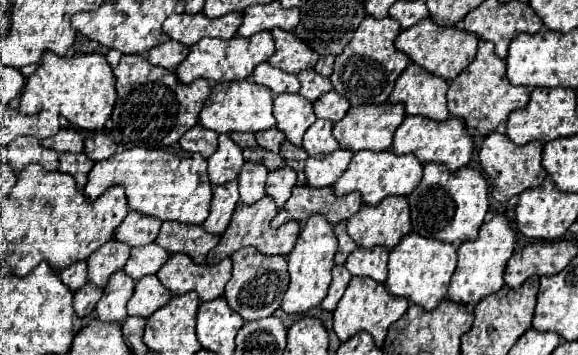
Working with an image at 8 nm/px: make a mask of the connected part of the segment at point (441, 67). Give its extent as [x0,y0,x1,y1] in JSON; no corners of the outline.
[394,16,480,80]

